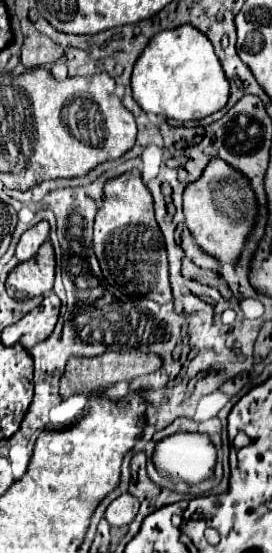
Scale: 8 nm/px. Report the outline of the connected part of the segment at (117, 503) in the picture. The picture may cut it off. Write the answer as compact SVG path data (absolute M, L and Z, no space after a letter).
M122 494L108 506L106 520L110 526L128 526L136 514L138 514L136 498L130 494Z

